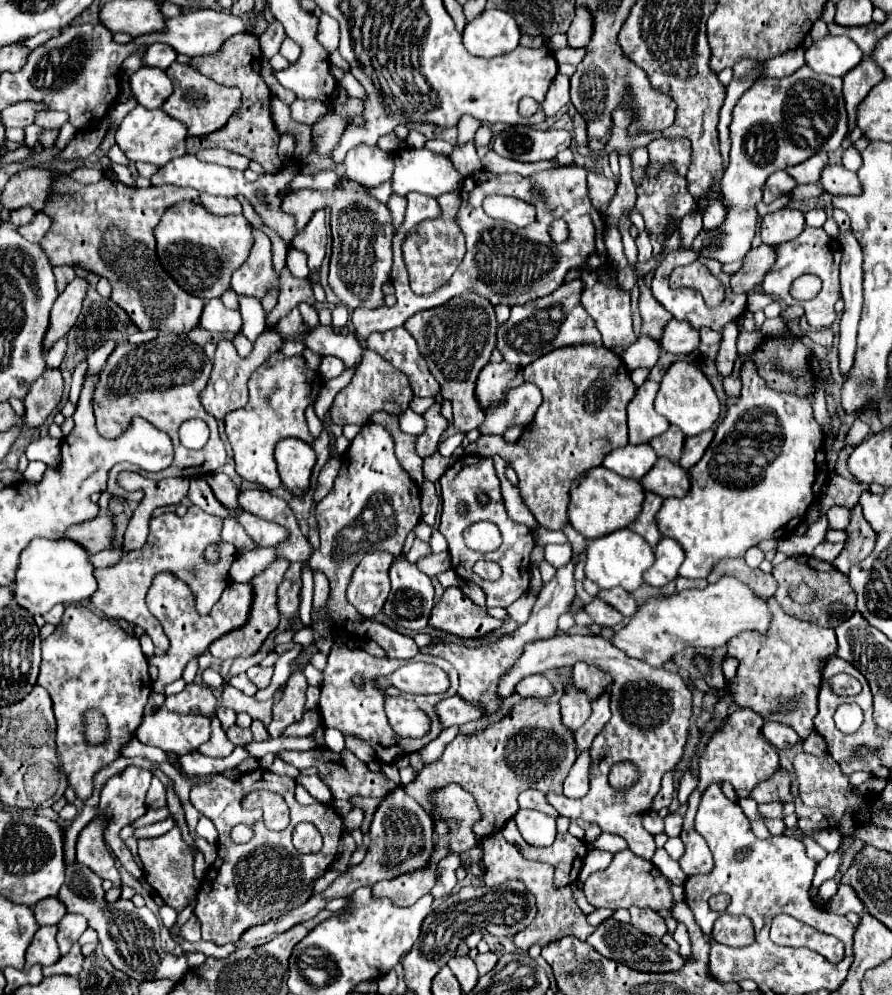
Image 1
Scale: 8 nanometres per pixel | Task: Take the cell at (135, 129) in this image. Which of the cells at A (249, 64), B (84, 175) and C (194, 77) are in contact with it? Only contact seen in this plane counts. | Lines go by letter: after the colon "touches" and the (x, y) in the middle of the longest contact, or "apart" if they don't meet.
A: touches (185, 144)
B: apart
C: touches (176, 119)

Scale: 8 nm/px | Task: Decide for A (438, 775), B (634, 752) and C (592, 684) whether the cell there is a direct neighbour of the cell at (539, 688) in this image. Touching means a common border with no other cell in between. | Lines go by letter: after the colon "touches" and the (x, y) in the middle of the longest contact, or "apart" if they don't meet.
A: touches (534, 698)
B: touches (526, 676)
C: apart

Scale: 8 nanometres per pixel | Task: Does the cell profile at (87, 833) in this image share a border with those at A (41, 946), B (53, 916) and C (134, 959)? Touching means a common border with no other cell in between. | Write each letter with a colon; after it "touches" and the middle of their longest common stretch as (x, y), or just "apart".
A: apart
B: apart
C: touches (90, 869)

